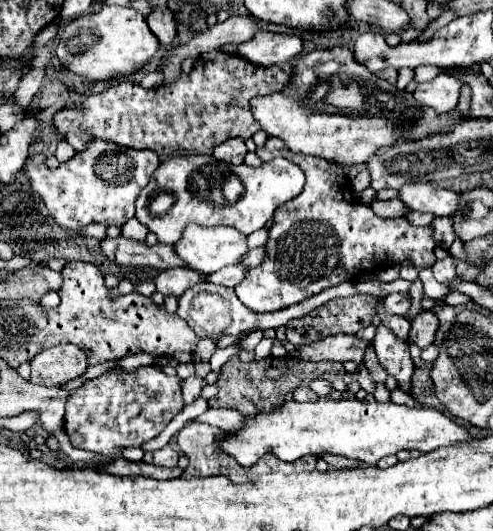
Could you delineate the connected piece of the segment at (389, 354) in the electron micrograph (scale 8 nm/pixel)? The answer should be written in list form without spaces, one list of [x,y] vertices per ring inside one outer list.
[[[378,325],[376,337],[372,339],[372,345],[376,349],[380,365],[390,375],[394,375],[398,379],[400,389],[408,391],[412,385],[412,371],[414,371],[408,343],[404,339],[396,337],[392,333],[392,329],[388,329],[386,325]]]

